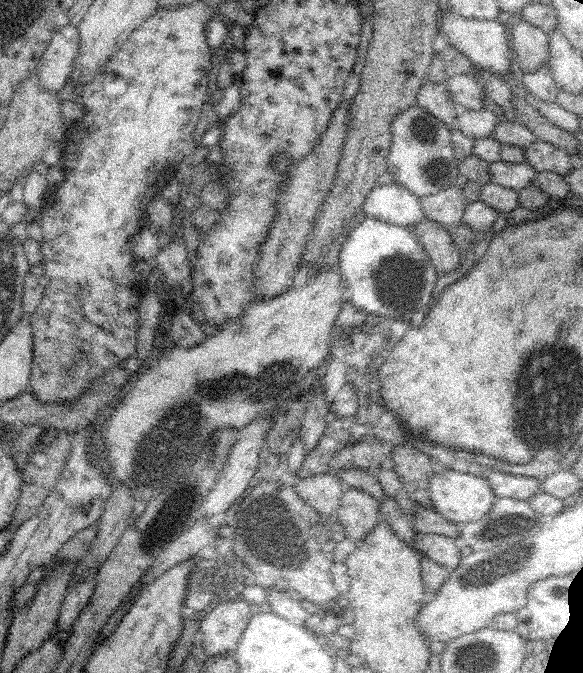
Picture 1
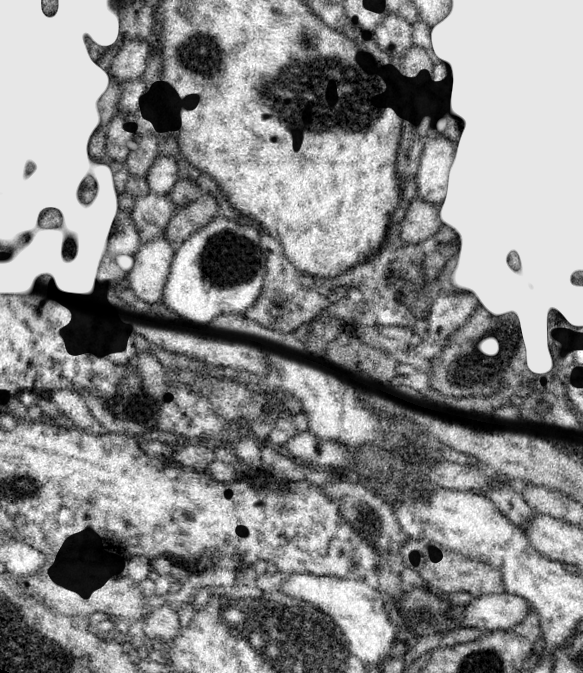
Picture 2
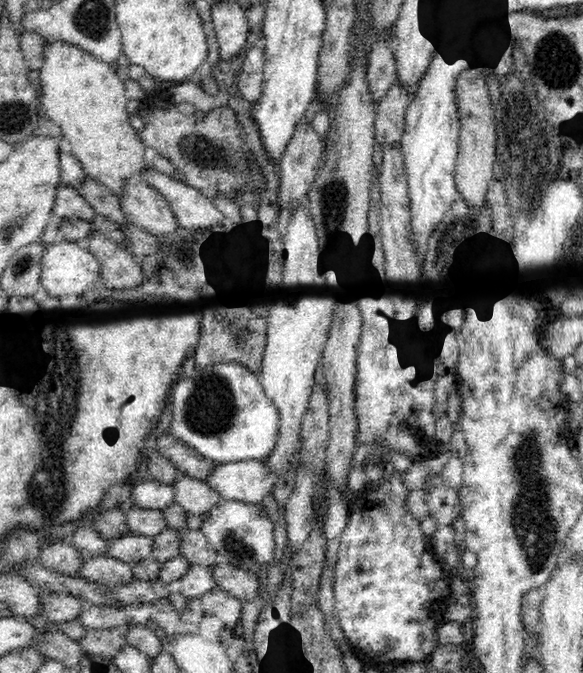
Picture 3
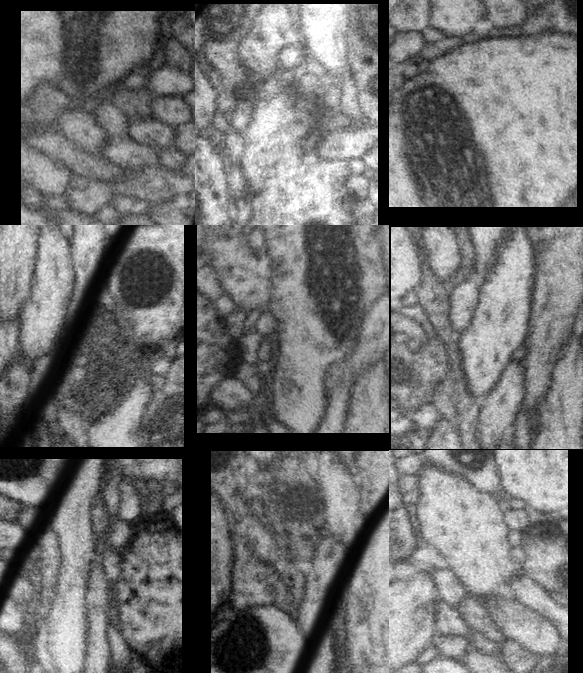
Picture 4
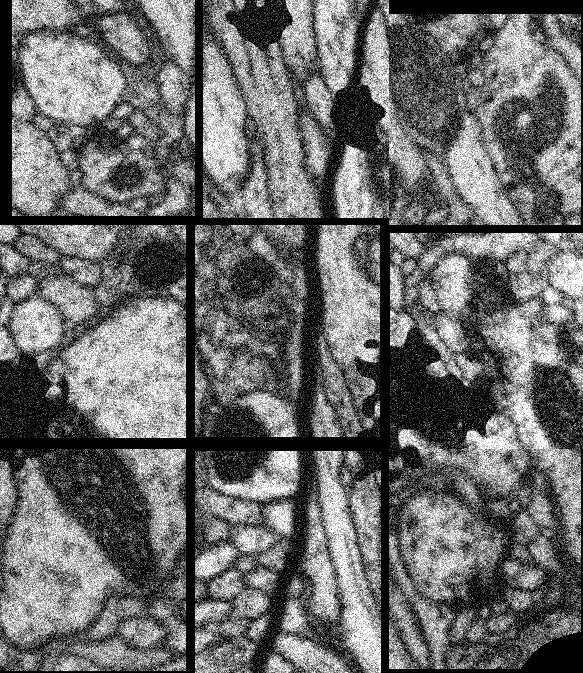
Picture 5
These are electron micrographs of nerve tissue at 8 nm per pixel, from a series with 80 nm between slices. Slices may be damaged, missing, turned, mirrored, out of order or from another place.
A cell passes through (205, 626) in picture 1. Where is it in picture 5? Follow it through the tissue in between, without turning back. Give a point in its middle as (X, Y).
(125, 35)

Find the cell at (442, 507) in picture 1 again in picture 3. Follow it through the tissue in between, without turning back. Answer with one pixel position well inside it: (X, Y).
(67, 267)

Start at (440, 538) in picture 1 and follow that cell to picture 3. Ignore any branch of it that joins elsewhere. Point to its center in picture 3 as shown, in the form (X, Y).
(68, 205)

